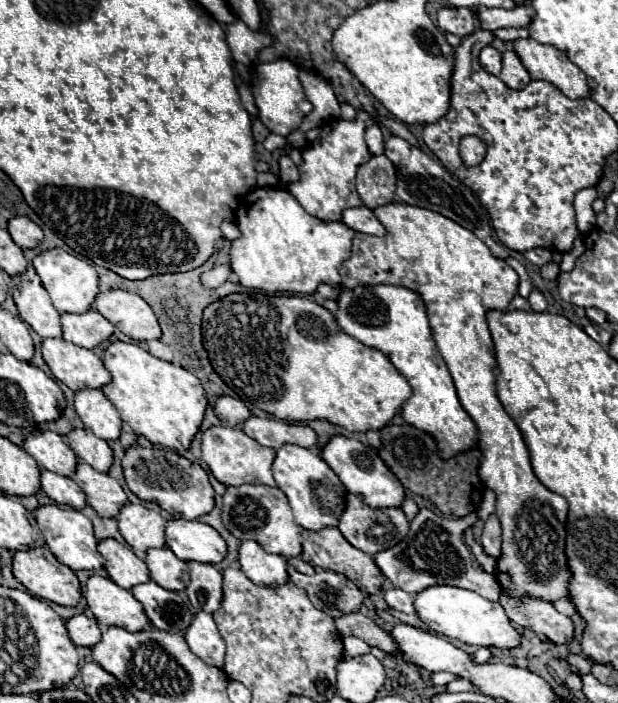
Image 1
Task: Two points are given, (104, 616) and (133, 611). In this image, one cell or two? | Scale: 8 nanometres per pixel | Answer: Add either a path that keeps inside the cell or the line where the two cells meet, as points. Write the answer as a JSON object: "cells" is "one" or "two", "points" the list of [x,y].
{"cells":"one","points":[[118,612]]}

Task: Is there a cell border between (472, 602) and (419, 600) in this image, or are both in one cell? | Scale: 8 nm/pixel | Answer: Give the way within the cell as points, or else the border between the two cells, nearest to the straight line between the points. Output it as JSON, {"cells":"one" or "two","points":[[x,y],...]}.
{"cells":"one","points":[[446,602]]}

